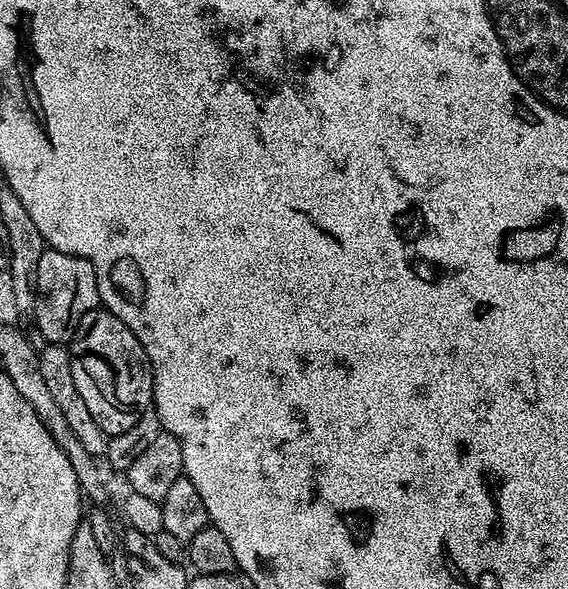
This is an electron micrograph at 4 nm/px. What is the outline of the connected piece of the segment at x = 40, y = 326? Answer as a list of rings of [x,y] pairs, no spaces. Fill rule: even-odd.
[[[51,247],[45,248],[42,259],[38,259],[36,276],[36,329],[53,345],[71,342],[78,323],[86,311],[100,305],[100,292],[96,282],[96,268],[86,259],[63,253]]]

